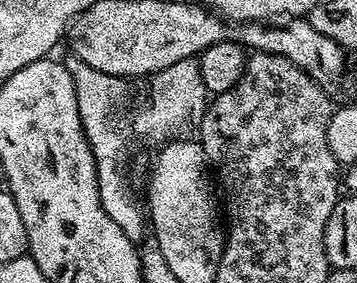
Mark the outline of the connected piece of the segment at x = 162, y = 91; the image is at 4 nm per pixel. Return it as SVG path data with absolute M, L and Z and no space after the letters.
M76 58L70 59L70 61L68 61L67 67L75 82L75 98L79 102L79 118L83 122L83 130L86 138L89 139L89 145L95 158L97 185L99 186L99 198L103 202L103 210L107 210L107 218L111 218L111 222L115 222L115 226L119 226L119 230L123 230L123 234L127 234L127 238L131 238L134 242L140 241L140 236L147 232L147 220L142 209L141 212L137 209L133 192L129 189L129 180L125 177L125 163L129 160L129 139L134 136L135 139L142 140L145 144L151 143L152 140L165 142L184 133L181 131L192 122L193 116L194 120L204 116L207 107L207 93L199 74L197 60L183 58L183 62L175 62L175 66L167 66L167 70L156 73L148 81L150 84L149 89L145 92L145 101L138 108L131 109L130 112L128 108L129 88L125 85L128 83L122 77L103 74L99 70L87 66L87 62Z

